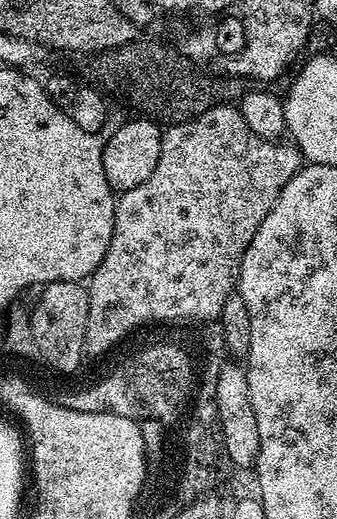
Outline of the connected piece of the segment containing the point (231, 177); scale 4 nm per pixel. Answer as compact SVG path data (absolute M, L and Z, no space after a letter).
M217 105L206 109L198 117L185 123L173 123L162 134L162 153L158 153L158 165L154 165L154 173L142 181L134 189L123 192L116 201L116 216L114 217L114 233L110 237L110 249L106 249L106 257L98 265L98 269L87 280L88 300L90 301L90 317L86 325L88 347L92 351L103 351L113 343L119 335L123 335L133 324L146 319L160 319L168 316L196 317L201 321L215 320L222 313L222 307L232 292L237 290L240 281L240 262L250 245L254 241L254 233L258 233L258 225L266 221L266 213L274 209L274 201L286 189L286 181L294 177L302 166L302 156L295 146L288 141L267 139L254 133L253 129L243 120L239 110L232 105Z

